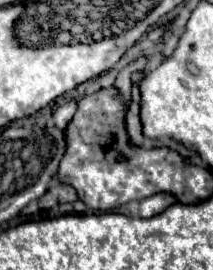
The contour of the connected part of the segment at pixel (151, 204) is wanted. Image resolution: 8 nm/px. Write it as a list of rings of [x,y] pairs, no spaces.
[[[156,193],[156,195],[148,197],[148,199],[142,199],[140,201],[140,217],[158,215],[166,207],[170,207],[172,203],[176,203],[176,197],[170,195],[170,193]]]

